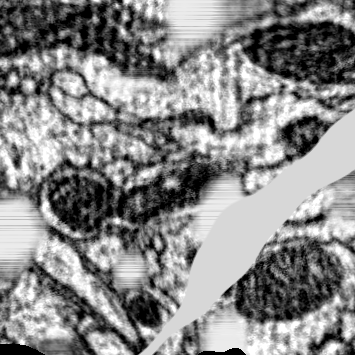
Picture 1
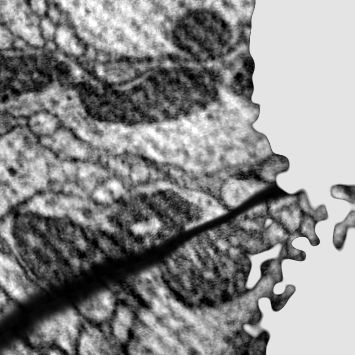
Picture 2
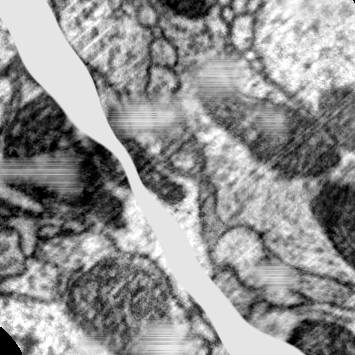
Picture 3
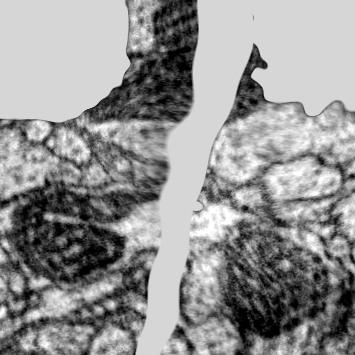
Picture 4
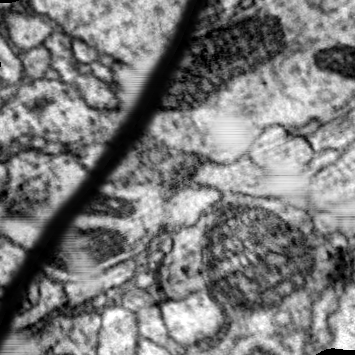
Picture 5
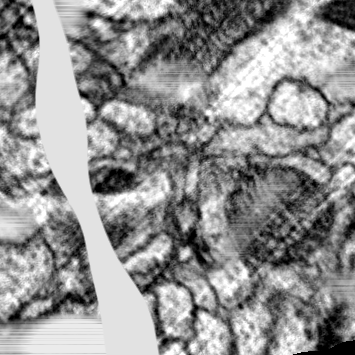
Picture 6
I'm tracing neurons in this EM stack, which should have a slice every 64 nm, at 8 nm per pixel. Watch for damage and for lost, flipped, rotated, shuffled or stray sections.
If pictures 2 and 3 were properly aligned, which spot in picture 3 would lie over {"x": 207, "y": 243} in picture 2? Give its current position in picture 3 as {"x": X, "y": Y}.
{"x": 132, "y": 293}

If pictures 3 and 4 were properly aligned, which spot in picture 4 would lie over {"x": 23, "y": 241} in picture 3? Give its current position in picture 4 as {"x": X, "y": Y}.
{"x": 140, "y": 314}

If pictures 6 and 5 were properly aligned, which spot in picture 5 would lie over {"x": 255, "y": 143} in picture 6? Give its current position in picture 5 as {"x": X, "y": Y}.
{"x": 230, "y": 179}

